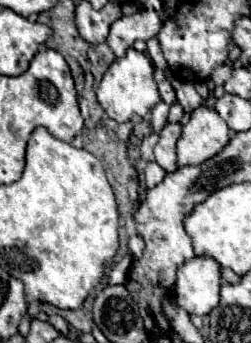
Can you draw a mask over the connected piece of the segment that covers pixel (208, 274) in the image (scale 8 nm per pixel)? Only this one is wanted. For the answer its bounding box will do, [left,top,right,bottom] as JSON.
[174,256,220,316]

